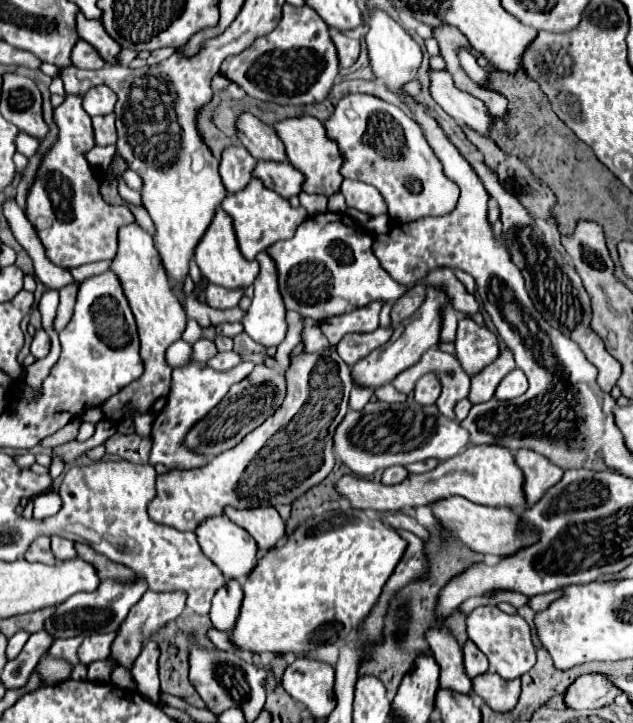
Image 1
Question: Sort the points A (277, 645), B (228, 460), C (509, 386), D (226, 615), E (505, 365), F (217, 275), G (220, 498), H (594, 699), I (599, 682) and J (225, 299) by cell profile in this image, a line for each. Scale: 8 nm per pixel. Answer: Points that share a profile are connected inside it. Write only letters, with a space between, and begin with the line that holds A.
A
B G
C
D
E
F
H I
J

